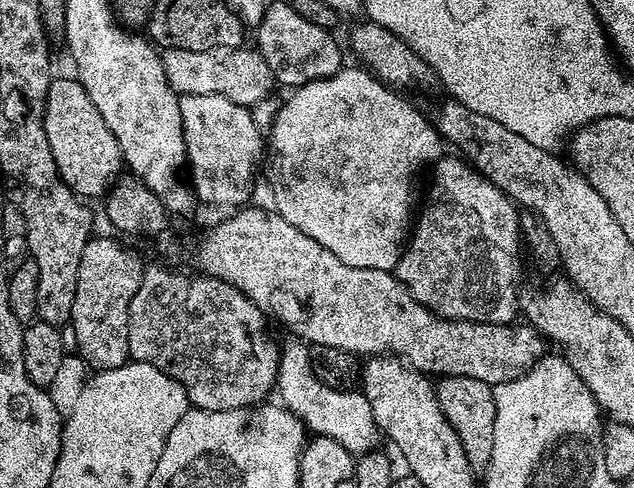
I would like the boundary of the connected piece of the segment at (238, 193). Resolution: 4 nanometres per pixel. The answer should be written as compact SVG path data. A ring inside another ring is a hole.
M180 96L182 130L186 142L186 172L192 175L190 187L195 199L204 204L217 204L224 210L236 210L247 205L256 188L256 167L261 167L262 153L266 148L265 137L260 133L251 117L251 108L244 108L238 102L221 96Z

